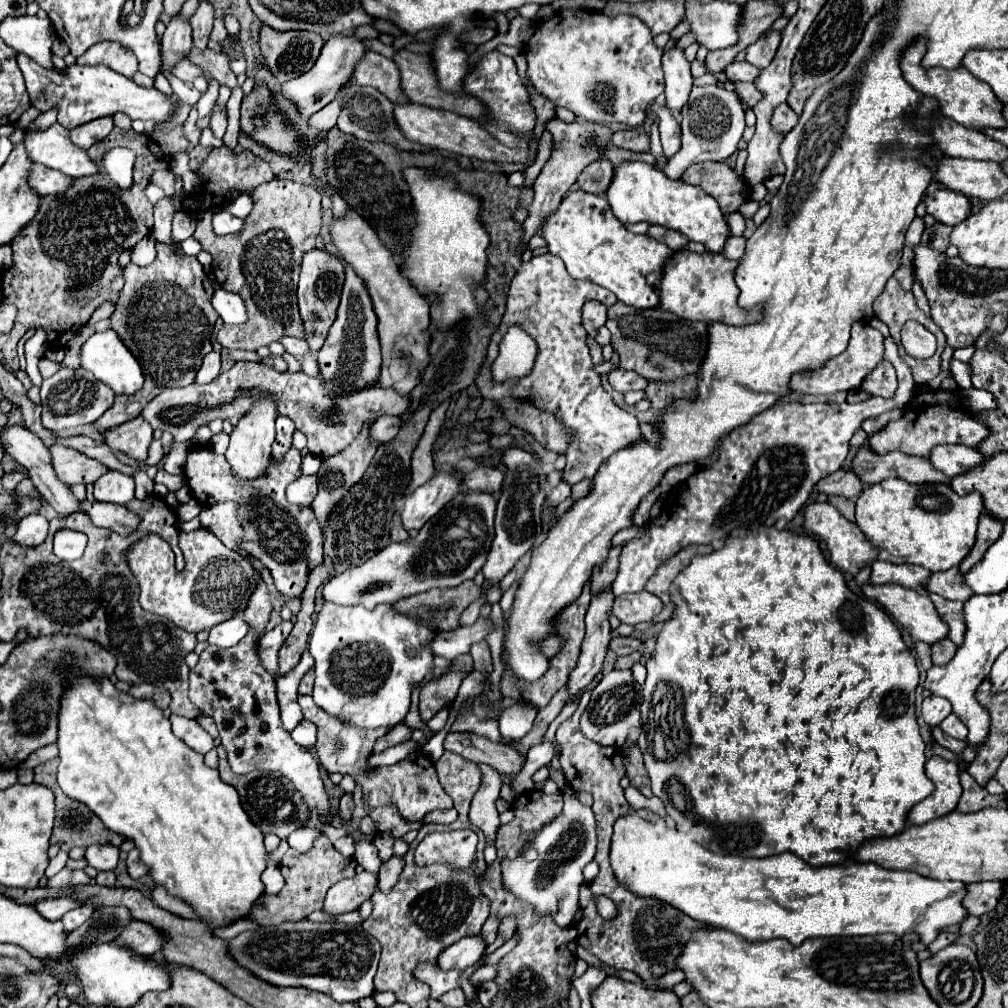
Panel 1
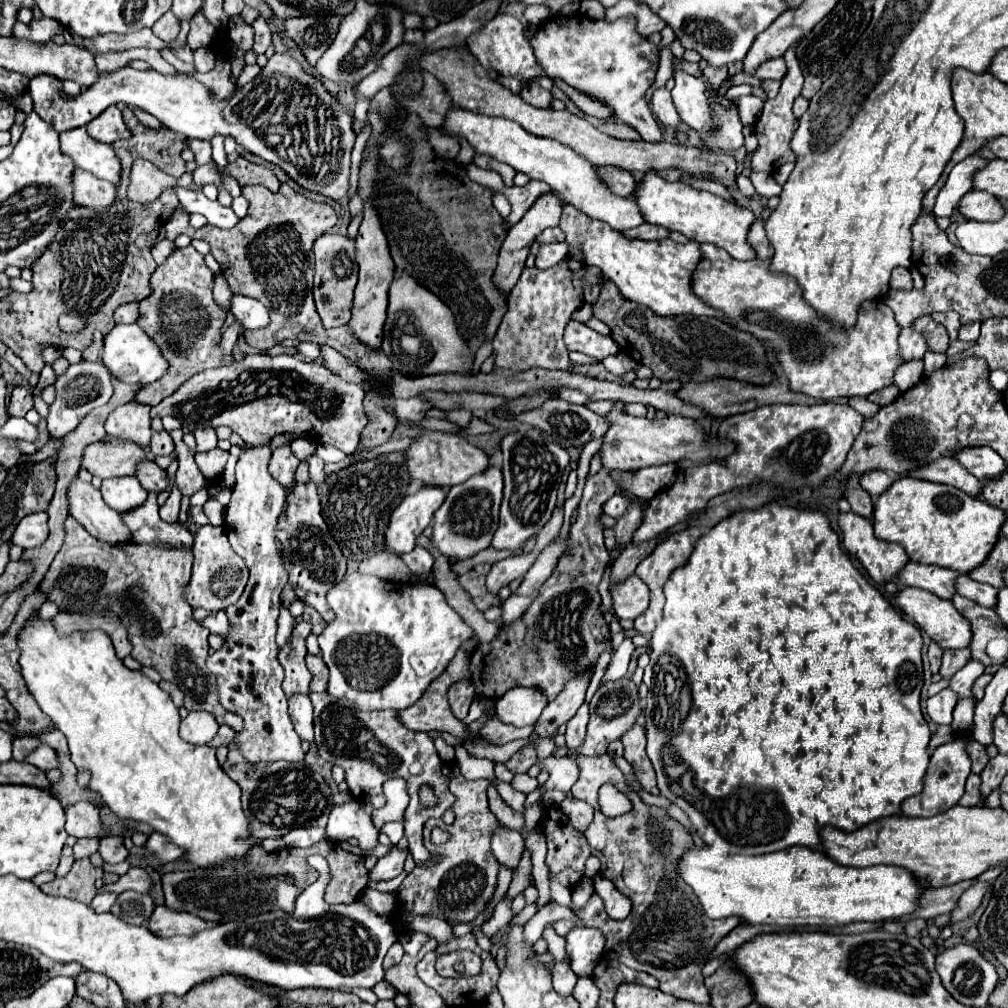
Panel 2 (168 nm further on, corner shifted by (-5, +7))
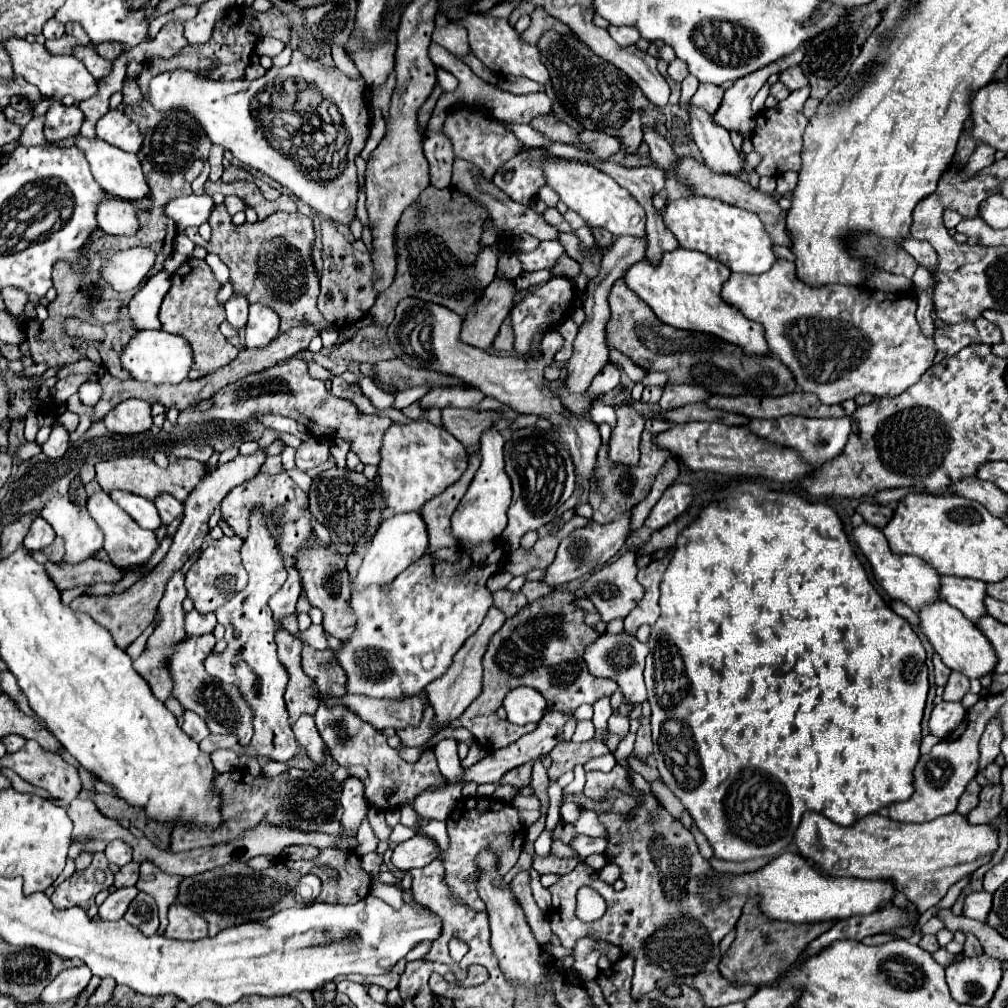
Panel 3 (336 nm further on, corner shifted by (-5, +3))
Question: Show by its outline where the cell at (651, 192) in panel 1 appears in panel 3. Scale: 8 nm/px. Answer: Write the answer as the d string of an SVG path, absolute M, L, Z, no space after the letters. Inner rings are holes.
M690 197L690 199L668 201L662 215L666 227L674 233L680 247L706 253L708 257L730 267L734 273L760 275L768 271L778 259L776 253L772 251L774 241L772 237L768 237L768 231L764 229L760 217L740 207L722 203L720 199Z

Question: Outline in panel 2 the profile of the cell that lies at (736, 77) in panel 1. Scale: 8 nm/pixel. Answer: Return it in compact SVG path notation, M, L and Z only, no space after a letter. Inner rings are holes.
M772 59L772 61L764 61L764 65L760 65L760 69L756 73L752 73L758 79L782 79L786 73L786 65L784 59Z

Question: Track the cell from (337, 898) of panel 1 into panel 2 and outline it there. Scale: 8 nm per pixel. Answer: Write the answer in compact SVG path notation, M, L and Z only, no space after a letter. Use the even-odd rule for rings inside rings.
M392 847L392 851L388 855L380 857L378 863L370 869L368 883L380 883L380 881L390 881L390 879L398 877L404 871L404 861L406 861L406 851Z

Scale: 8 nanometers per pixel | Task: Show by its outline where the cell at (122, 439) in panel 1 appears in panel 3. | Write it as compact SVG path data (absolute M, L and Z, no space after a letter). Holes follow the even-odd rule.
M128 399L120 405L116 405L112 411L104 415L104 425L112 433L120 435L136 435L144 433L152 427L152 415L150 415L152 403L140 401L140 399Z

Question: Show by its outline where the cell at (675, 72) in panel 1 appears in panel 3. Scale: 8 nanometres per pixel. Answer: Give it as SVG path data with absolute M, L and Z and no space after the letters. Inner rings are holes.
M690 107L688 109L688 113L690 113L690 129L692 129L692 135L694 135L694 141L696 141L696 145L698 145L698 149L702 151L702 155L704 155L704 163L712 169L712 171L716 171L716 173L720 173L720 175L738 175L742 169L744 169L744 159L738 155L738 151L734 149L734 145L732 145L732 141L730 141L730 133L724 129L724 127L720 127L720 125L716 125L714 121L712 121L712 115L710 113L706 113L704 109L700 109L700 107Z

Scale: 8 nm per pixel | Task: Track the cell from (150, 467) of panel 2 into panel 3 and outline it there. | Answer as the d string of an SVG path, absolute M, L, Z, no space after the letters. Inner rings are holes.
M160 495L154 501L154 505L156 505L156 509L158 509L164 525L170 525L174 519L182 517L182 513L184 513L184 505L180 501L176 501L174 497L168 497L168 495Z

